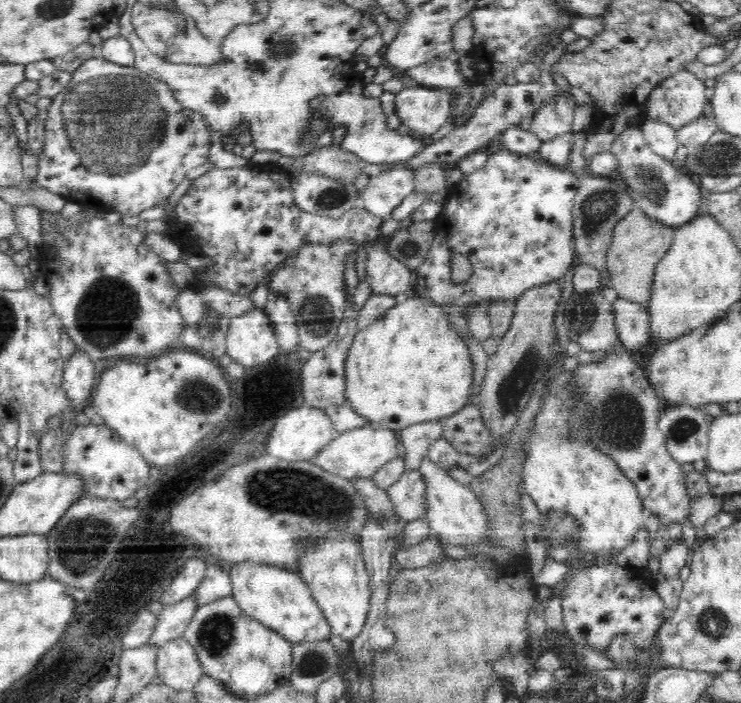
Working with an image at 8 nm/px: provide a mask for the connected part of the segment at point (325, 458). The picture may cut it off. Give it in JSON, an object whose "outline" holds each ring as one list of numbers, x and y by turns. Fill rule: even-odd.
{"outline":[[368,424,362,428,354,428,354,430,339,434,316,456,312,456,310,461,342,478,358,479,364,477,370,479,384,464,392,462,394,458,401,455,398,452,398,442,400,440,397,431,385,427,375,428,372,424]]}

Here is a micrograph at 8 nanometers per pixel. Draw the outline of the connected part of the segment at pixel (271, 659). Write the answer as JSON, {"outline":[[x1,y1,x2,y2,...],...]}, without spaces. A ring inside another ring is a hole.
{"outline":[[221,597,216,602,198,606,192,619,183,638,195,650,206,676,225,684,230,681,232,668,239,662,260,658,272,668,272,674,278,680,288,681,292,672,292,643,244,614,233,597]]}

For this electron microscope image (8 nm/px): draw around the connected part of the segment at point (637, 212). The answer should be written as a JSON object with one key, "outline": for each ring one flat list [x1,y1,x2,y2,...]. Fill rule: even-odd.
{"outline":[[632,206,626,217,617,223,607,251,609,284,617,296,640,304,648,304,655,266,670,248,675,230,650,219,638,206]]}

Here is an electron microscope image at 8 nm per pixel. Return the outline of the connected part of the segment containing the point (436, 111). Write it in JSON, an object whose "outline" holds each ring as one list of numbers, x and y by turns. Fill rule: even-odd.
{"outline":[[410,83,408,87,395,94,395,112,400,118,401,124,410,129,409,134,411,136,424,140,427,137,433,137,451,118,453,98,453,91,450,89,432,89]]}

